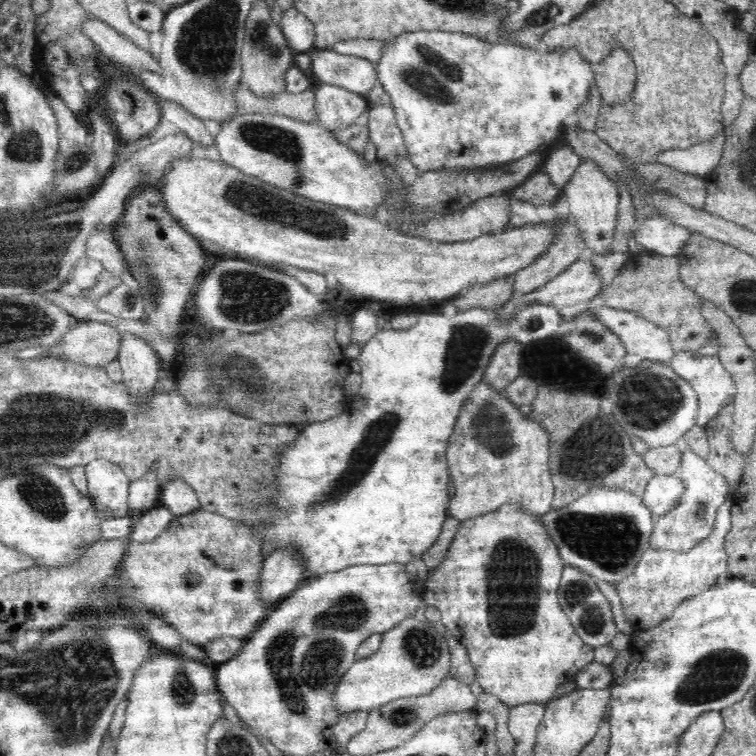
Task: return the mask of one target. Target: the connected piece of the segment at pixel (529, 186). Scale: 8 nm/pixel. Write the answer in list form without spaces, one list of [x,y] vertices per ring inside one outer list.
[[[539,171],[532,174],[520,187],[517,187],[510,194],[510,198],[531,203],[537,208],[554,204],[561,195],[562,190],[556,187],[546,173]]]

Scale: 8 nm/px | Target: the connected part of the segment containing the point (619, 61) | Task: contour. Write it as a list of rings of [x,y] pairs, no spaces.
[[[623,46],[612,48],[610,56],[598,63],[595,72],[594,85],[600,91],[601,101],[604,105],[623,105],[632,96],[637,80],[637,70],[635,62]]]

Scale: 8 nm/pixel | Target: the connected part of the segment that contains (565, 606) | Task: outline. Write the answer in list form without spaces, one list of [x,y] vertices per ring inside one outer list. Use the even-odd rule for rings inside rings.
[[[565,565],[557,592],[559,604],[566,617],[571,621],[578,637],[592,648],[601,648],[610,645],[616,638],[619,630],[616,627],[614,616],[608,598],[598,588],[596,579],[572,565]]]

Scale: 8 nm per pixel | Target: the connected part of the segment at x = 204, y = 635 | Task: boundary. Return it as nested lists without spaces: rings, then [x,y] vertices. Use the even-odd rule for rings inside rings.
[[[200,509],[174,517],[170,526],[152,542],[140,544],[130,539],[128,550],[117,568],[122,577],[132,581],[136,599],[140,599],[158,619],[176,629],[188,643],[202,648],[224,636],[246,640],[278,604],[275,601],[266,605],[259,599],[257,584],[264,562],[260,552],[261,538],[255,537],[248,524]]]

